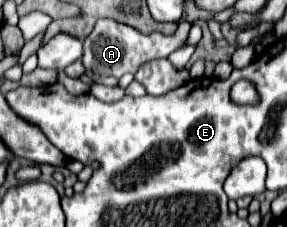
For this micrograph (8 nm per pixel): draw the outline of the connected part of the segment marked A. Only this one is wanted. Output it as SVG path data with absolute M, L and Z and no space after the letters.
M99 19L93 33L85 39L83 43L83 65L87 71L93 71L95 75L113 75L121 77L125 73L135 73L139 65L159 59L159 57L169 57L173 51L181 49L187 43L191 25L187 21L179 21L175 35L163 35L163 33L141 33L129 25L117 23L113 19Z

